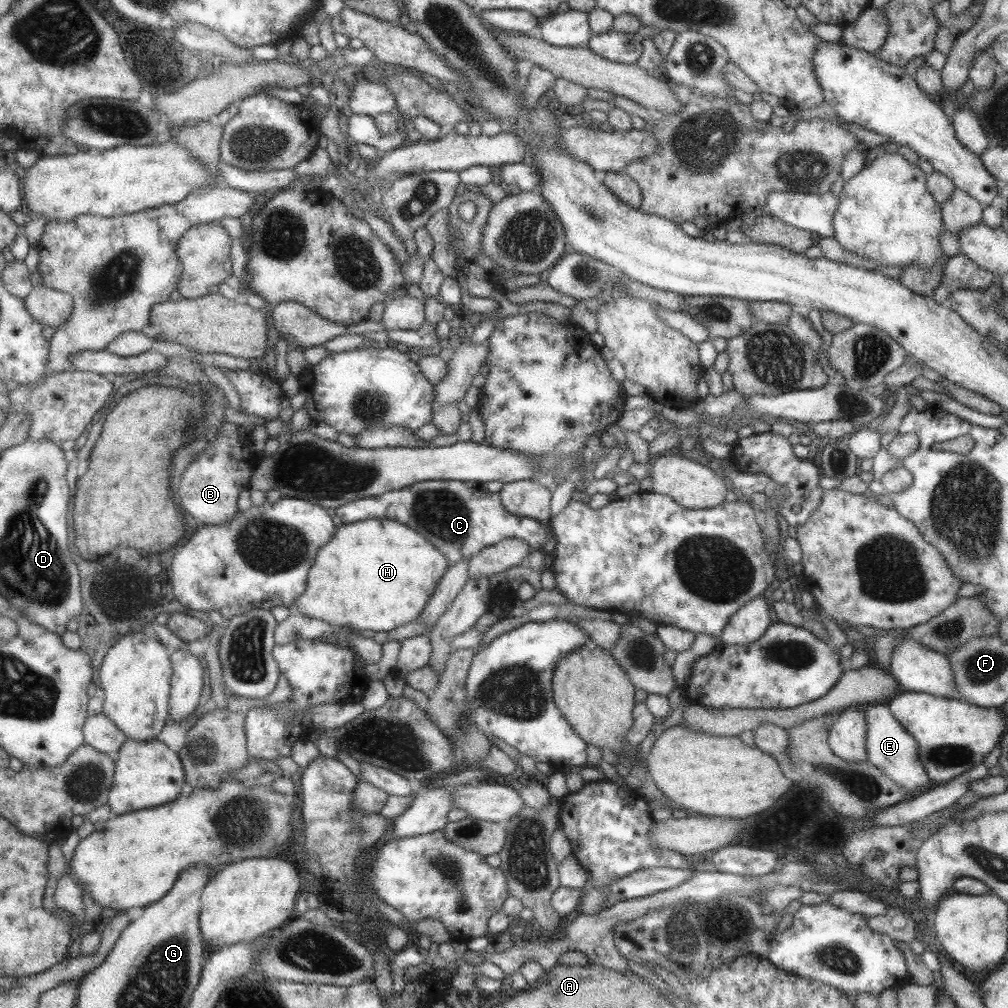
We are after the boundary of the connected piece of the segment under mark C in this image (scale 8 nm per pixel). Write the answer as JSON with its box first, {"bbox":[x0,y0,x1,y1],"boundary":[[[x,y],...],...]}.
{"bbox":[332,480,551,566],"boundary":[[[459,480],[414,482],[399,490],[390,490],[375,497],[358,498],[332,510],[343,523],[368,518],[389,518],[419,532],[445,558],[448,566],[468,560],[487,546],[503,539],[519,539],[538,549],[551,538],[534,518],[509,514],[500,503],[498,493],[491,493],[479,483]]]}

